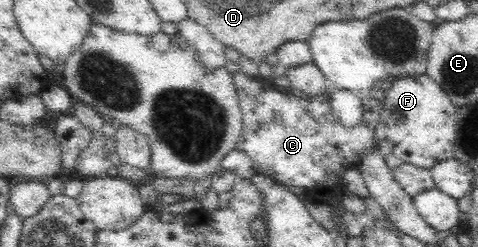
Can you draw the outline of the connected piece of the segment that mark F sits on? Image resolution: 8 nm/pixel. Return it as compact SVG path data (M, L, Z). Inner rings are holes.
M426 73L397 78L393 86L385 91L385 99L381 100L382 110L379 123L375 131L376 144L383 156L393 155L402 162L431 169L437 163L452 157L454 139L456 138L456 113L458 106L455 105L447 93L443 91L436 80L431 79Z

